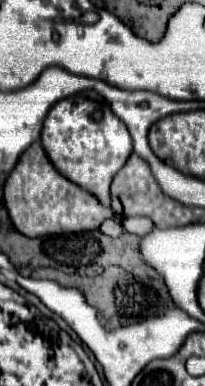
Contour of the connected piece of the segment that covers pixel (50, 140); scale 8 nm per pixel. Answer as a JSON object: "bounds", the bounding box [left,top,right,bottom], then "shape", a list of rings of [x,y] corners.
{"bounds":[42,96,132,206],"shape":[[[70,96],[48,112],[42,128],[42,148],[64,178],[94,194],[102,206],[110,206],[110,184],[132,154],[132,138],[124,122],[108,106],[82,96]]]}

